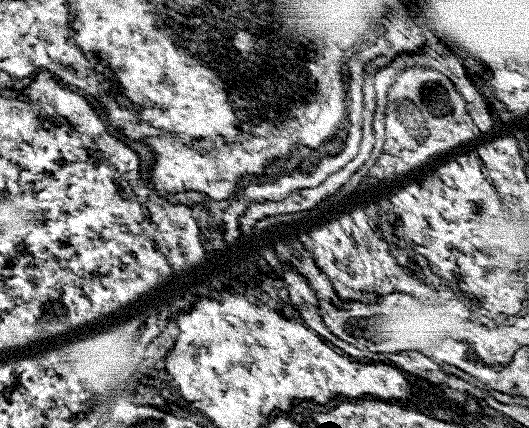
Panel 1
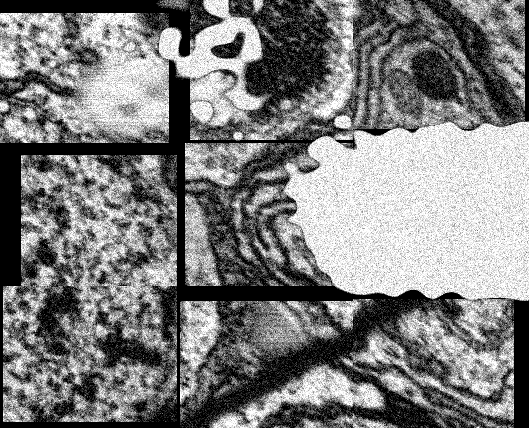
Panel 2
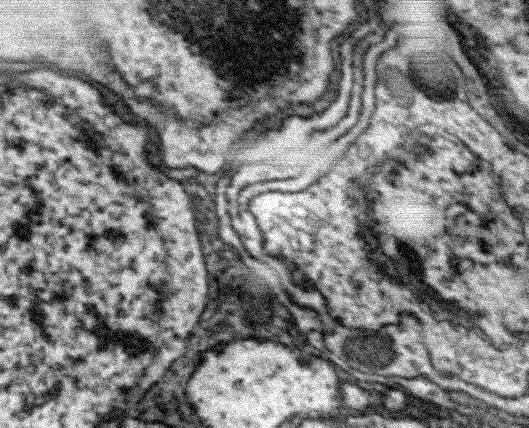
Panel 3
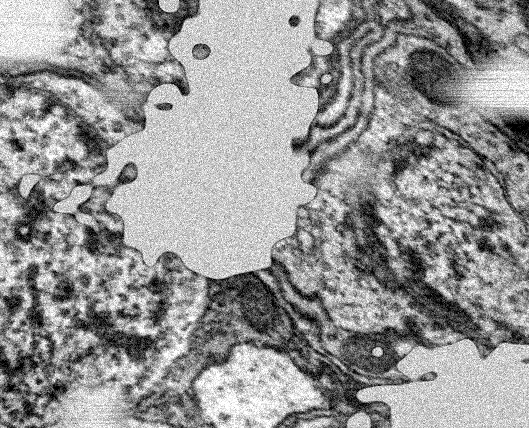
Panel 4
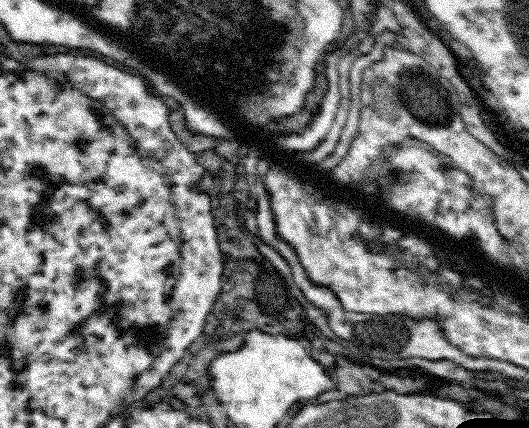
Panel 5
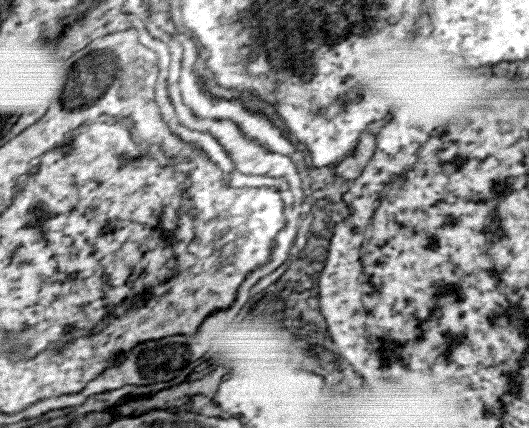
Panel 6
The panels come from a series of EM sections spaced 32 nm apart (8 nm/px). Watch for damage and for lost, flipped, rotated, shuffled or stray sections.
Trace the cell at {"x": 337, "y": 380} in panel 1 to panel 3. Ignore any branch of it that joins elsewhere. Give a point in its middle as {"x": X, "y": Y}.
{"x": 244, "y": 392}

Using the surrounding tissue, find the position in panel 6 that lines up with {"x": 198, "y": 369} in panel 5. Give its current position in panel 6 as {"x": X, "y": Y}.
{"x": 339, "y": 383}

